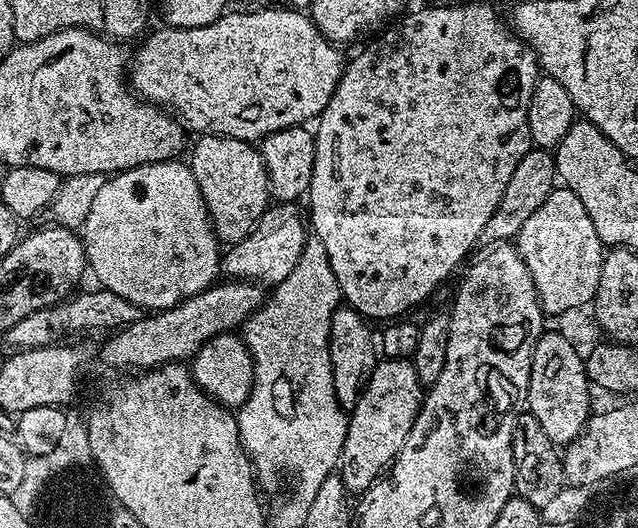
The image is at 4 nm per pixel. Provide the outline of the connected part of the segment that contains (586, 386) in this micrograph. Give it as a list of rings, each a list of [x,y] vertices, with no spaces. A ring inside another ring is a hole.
[[[543,332],[533,351],[525,405],[556,446],[566,447],[578,441],[583,430],[588,428],[593,412],[591,393],[593,386],[587,380],[585,360],[559,332]]]

